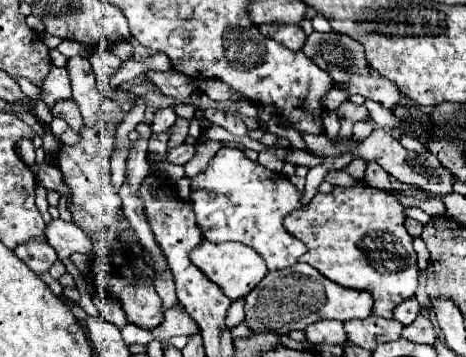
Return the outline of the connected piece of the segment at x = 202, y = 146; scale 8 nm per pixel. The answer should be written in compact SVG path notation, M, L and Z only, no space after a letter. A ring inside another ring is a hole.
M200 137L199 140L195 142L195 146L197 146L195 156L185 164L185 174L187 174L189 178L193 178L193 176L197 176L199 172L203 172L203 168L209 164L209 160L215 156L215 152L218 152L223 147L223 143Z

